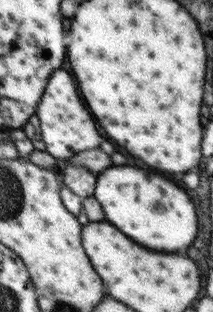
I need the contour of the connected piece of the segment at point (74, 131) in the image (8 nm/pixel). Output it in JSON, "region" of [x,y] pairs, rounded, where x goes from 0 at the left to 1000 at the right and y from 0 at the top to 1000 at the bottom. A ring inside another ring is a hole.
{"region":[[[263,221],[239,237],[197,317],[169,343],[169,369],[192,388],[192,446],[216,465],[216,484],[249,503],[315,513],[399,478],[446,478],[474,465],[474,433],[446,401],[446,381],[390,337],[362,292],[362,266],[315,228]]]}

